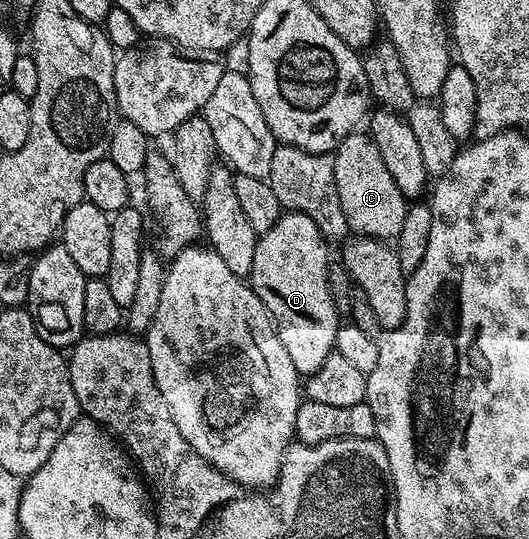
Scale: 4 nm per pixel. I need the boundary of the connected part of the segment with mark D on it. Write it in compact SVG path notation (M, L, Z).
M283 212L282 218L272 227L272 231L261 234L256 243L256 255L252 259L252 271L248 284L254 294L264 303L264 307L274 320L274 330L280 335L280 343L288 350L299 375L309 375L320 371L324 359L335 352L334 340L338 334L340 314L328 287L328 267L332 254L328 250L328 242L322 233L303 213Z

